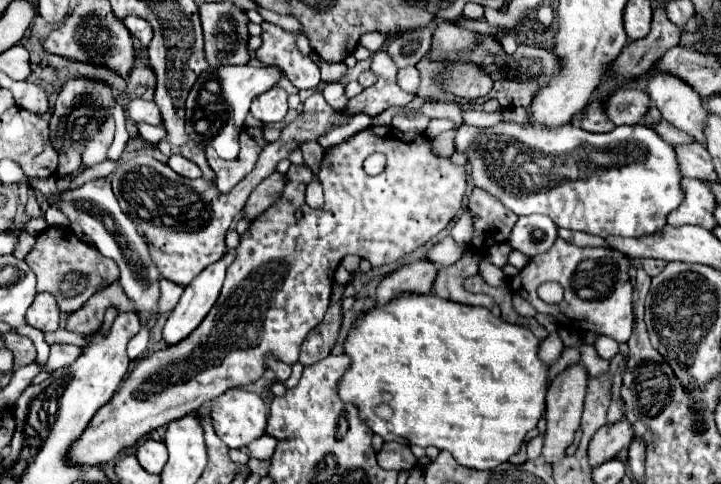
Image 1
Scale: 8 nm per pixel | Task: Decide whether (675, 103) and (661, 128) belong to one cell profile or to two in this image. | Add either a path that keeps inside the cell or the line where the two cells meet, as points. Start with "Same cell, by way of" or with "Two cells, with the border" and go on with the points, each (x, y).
Two cells, with the border (663, 118), (679, 128), (679, 130), (683, 130), (683, 132), (692, 136), (694, 141)

